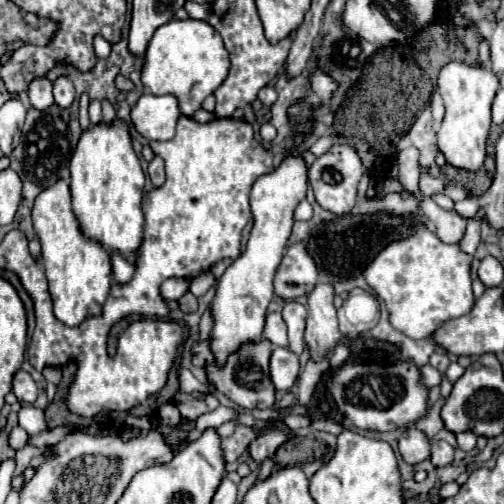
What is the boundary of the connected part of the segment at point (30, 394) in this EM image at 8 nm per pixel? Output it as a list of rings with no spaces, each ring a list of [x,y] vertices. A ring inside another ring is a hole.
[[[18,371],[14,375],[12,391],[14,391],[14,395],[18,397],[20,403],[34,403],[36,397],[38,397],[38,387],[36,387],[32,375],[26,373],[26,371]]]

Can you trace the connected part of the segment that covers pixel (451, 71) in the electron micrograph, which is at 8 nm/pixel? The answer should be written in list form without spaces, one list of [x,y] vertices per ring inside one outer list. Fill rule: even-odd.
[[[450,61],[438,75],[438,93],[444,99],[446,115],[438,129],[438,149],[454,167],[476,171],[486,157],[486,137],[492,125],[490,105],[498,91],[498,75],[482,65],[466,65]]]

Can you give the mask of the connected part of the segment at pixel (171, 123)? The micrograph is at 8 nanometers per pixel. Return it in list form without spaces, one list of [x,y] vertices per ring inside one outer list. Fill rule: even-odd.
[[[144,93],[130,111],[130,119],[136,131],[148,141],[172,139],[178,117],[180,117],[180,109],[176,105],[176,97],[172,95],[156,97],[156,95]]]

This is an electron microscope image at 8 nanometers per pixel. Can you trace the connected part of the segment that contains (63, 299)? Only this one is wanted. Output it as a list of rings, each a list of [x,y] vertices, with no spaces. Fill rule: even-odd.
[[[56,181],[52,189],[40,193],[32,209],[32,219],[34,231],[42,245],[42,263],[46,269],[56,319],[68,327],[76,327],[84,319],[100,315],[112,285],[110,255],[98,243],[82,235],[70,207],[70,185],[66,181]]]

